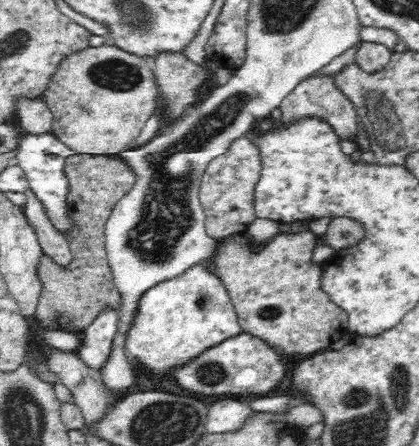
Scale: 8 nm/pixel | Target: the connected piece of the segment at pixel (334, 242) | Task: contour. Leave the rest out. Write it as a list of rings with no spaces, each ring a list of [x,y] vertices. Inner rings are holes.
[[[338,217],[338,219],[330,221],[328,229],[322,233],[322,237],[316,239],[316,247],[326,245],[336,251],[342,247],[350,247],[364,237],[364,231],[360,227],[362,225],[356,225],[356,221],[352,221],[352,219]]]

